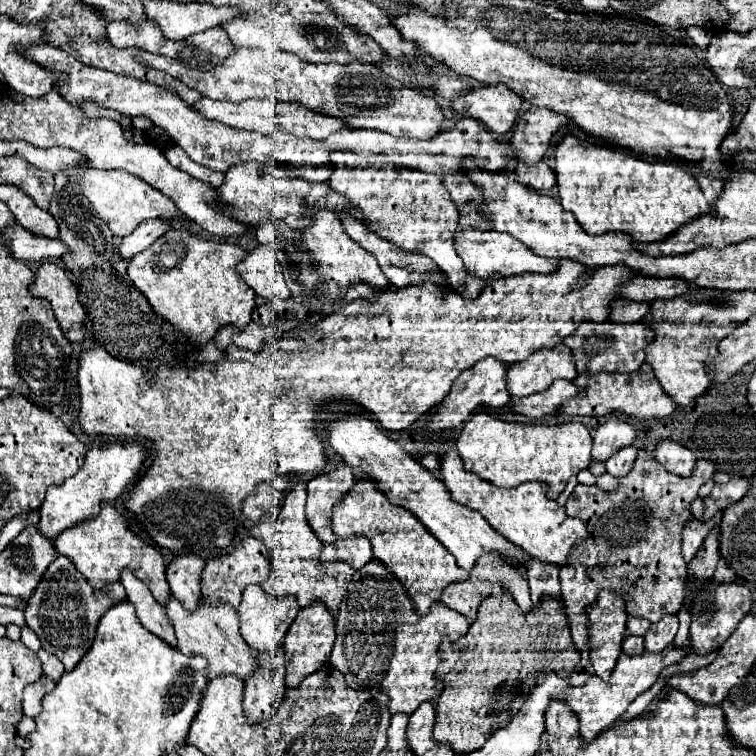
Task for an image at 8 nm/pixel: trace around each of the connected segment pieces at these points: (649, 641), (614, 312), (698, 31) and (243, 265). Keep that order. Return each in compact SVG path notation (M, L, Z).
M665 616L663 620L651 624L643 636L645 652L663 652L673 642L677 628L679 628L677 616Z
M617 298L613 300L611 304L611 312L609 312L609 318L613 322L637 322L641 320L649 310L649 304L647 302L629 302L629 300L623 300L623 298Z
M697 26L687 28L687 36L689 36L689 38L691 38L699 48L707 48L707 46L709 46L709 42L711 42L709 32L707 32L707 30L703 30L703 28L697 28Z
M257 246L251 250L247 258L237 264L237 274L245 284L249 284L249 288L255 290L257 296L267 300L287 300L291 296L283 280L281 264L269 246Z

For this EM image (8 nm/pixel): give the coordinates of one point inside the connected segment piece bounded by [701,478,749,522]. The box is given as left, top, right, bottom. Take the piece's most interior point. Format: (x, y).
(722, 495)

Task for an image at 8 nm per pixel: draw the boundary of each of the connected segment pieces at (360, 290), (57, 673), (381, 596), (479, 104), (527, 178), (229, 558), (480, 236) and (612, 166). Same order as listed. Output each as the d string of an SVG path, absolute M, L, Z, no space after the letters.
M351 284L351 288L347 290L345 298L351 298L351 302L353 302L357 298L373 298L377 294L379 294L379 290L371 288L369 284Z
M39 650L37 656L39 656L39 660L41 660L43 674L49 676L49 678L53 678L53 682L59 682L59 678L61 678L63 672L65 672L63 664L61 664L53 654L49 654L49 652L45 652L45 650Z
M371 560L371 564L365 564L365 568L353 574L345 600L339 606L335 628L337 638L329 664L333 664L333 668L337 668L345 676L345 682L349 682L351 688L379 688L381 692L385 692L389 696L387 706L391 714L411 714L419 708L419 704L433 702L441 694L441 686L437 686L435 680L441 640L447 636L449 642L457 642L467 630L469 620L459 612L447 608L443 602L435 602L427 616L419 616L413 610L413 602L405 592L403 584L395 580L383 564Z
M497 84L459 96L451 102L451 108L483 122L491 132L505 134L511 132L513 124L517 122L517 116L523 108L523 98L505 84Z
M540 161L534 165L526 165L525 173L520 174L515 172L515 170L514 173L516 174L516 180L519 183L536 191L549 190L556 184L556 176L554 172L543 161Z
M247 536L237 548L235 552L227 554L227 556L219 556L207 562L205 570L203 570L203 598L211 604L231 604L233 608L239 606L241 602L241 594L245 590L247 584L257 584L261 586L265 580L269 578L269 550L265 548L265 544L253 536Z
M463 230L455 232L455 248L457 254L461 256L465 268L469 274L477 278L489 278L491 274L499 272L503 276L513 276L513 274L547 274L557 270L557 260L555 258L541 258L533 254L521 240L505 234L505 232L481 232L481 230Z
M565 136L555 146L557 188L563 210L571 212L587 234L623 232L637 242L661 242L681 226L711 212L697 180L677 174L671 164L631 158L621 150Z

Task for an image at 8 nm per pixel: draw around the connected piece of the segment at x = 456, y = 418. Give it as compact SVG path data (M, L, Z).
M493 356L481 360L477 366L465 370L459 378L457 384L453 384L453 388L449 390L449 396L445 396L445 400L439 404L437 412L433 416L427 418L427 434L441 434L445 430L455 430L459 428L469 414L473 414L473 410L477 410L479 406L491 406L491 408L501 408L509 402L509 392L507 392L507 382L505 382L505 370L507 366L501 364L499 360L493 360Z

